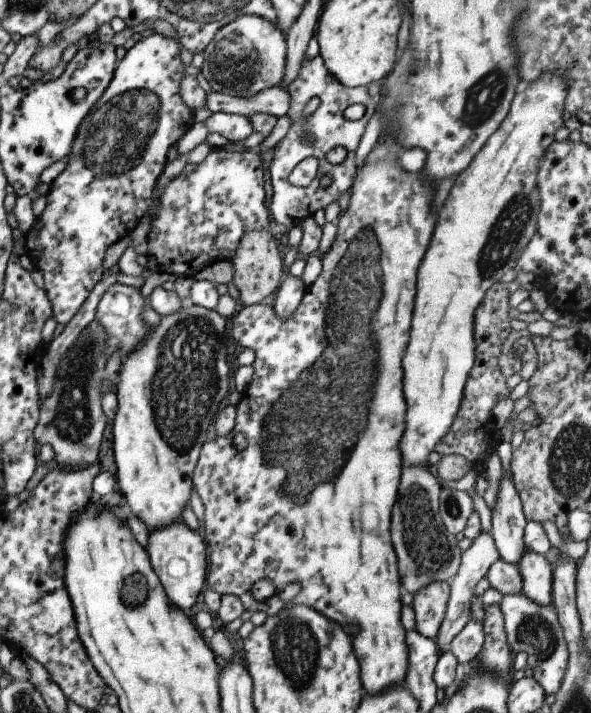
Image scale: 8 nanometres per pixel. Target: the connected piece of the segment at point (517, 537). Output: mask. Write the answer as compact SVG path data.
M503 468L496 500L498 502L491 511L492 538L498 548L499 556L517 566L524 554L523 532L528 520L513 476L506 476Z

